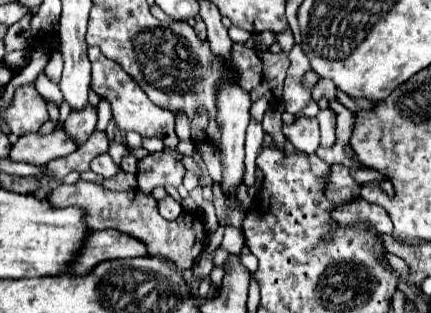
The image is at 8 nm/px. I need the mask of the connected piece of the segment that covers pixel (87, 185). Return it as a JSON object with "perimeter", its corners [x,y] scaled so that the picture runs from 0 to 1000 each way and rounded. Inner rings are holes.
{"perimeter":[[[181,575],[167,594],[139,588],[130,607],[121,607],[107,639],[125,665],[148,665],[148,658],[181,658],[195,671],[195,716],[209,735],[246,735],[265,728],[278,735],[316,767],[325,767],[343,818],[376,818],[381,831],[394,831],[413,863],[441,863],[455,837],[455,824],[473,805],[473,773],[478,773],[478,735],[464,684],[455,677],[422,677],[413,703],[390,709],[367,684],[362,639],[353,626],[334,626],[325,607],[311,613],[260,613],[241,607],[227,588]]]}

